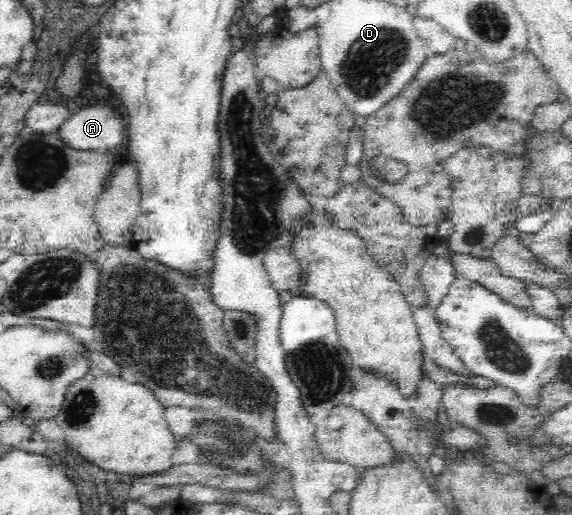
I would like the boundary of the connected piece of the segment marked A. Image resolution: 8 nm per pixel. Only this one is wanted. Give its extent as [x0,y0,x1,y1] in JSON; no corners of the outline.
[59,103,126,151]

